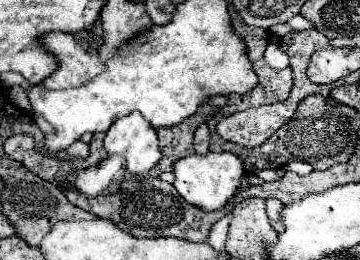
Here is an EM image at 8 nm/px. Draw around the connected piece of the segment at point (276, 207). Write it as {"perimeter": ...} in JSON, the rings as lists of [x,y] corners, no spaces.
{"perimeter":[[[269,199],[267,201],[267,217],[269,217],[269,223],[275,229],[275,233],[281,233],[283,231],[283,225],[279,223],[281,221],[281,215],[279,213],[281,213],[281,203]]]}

